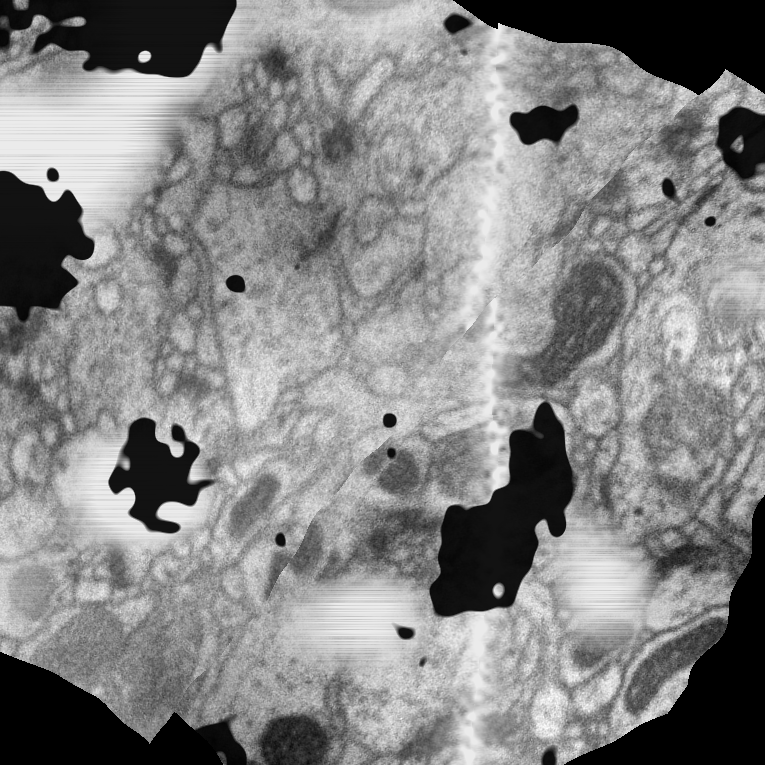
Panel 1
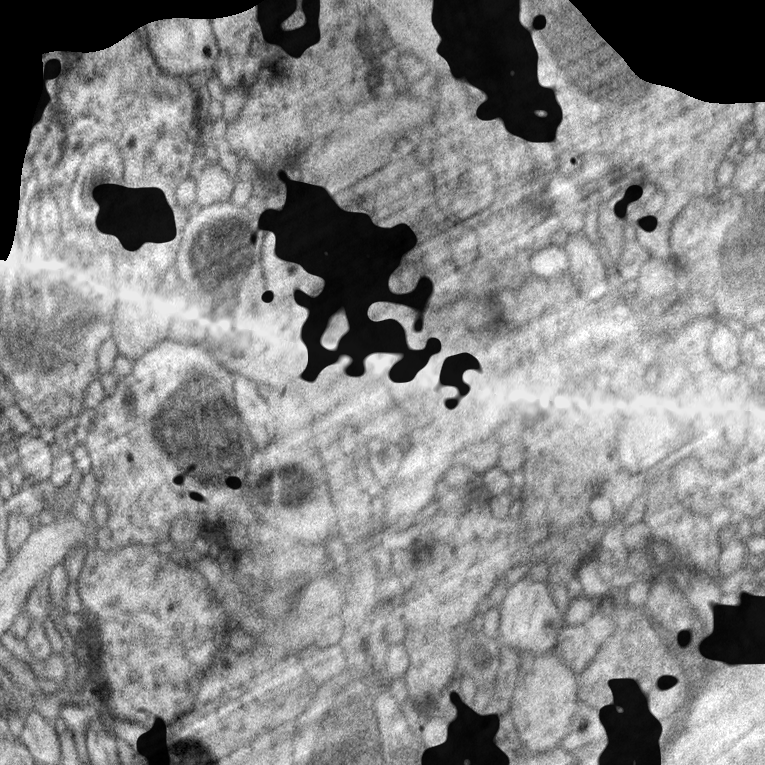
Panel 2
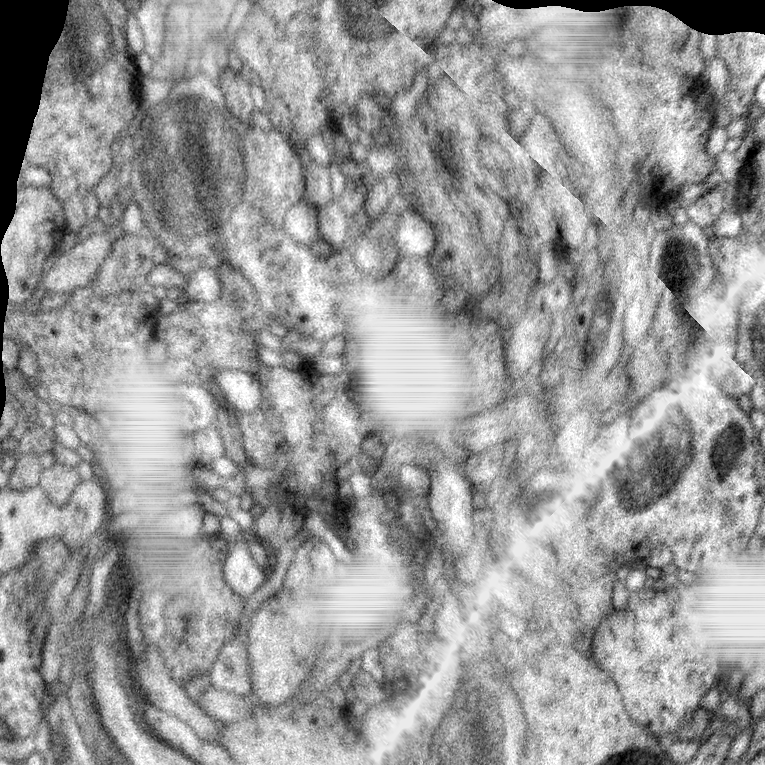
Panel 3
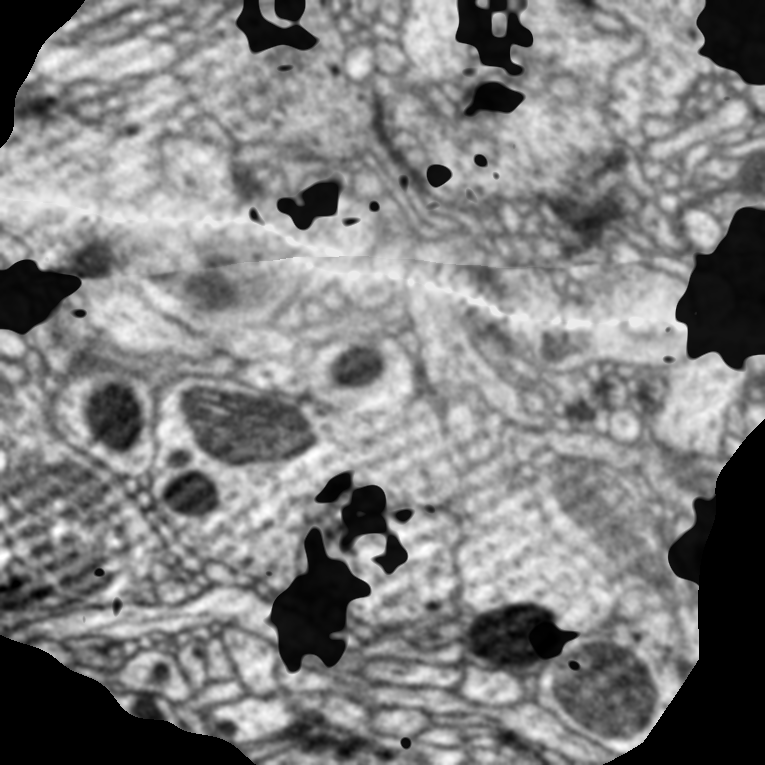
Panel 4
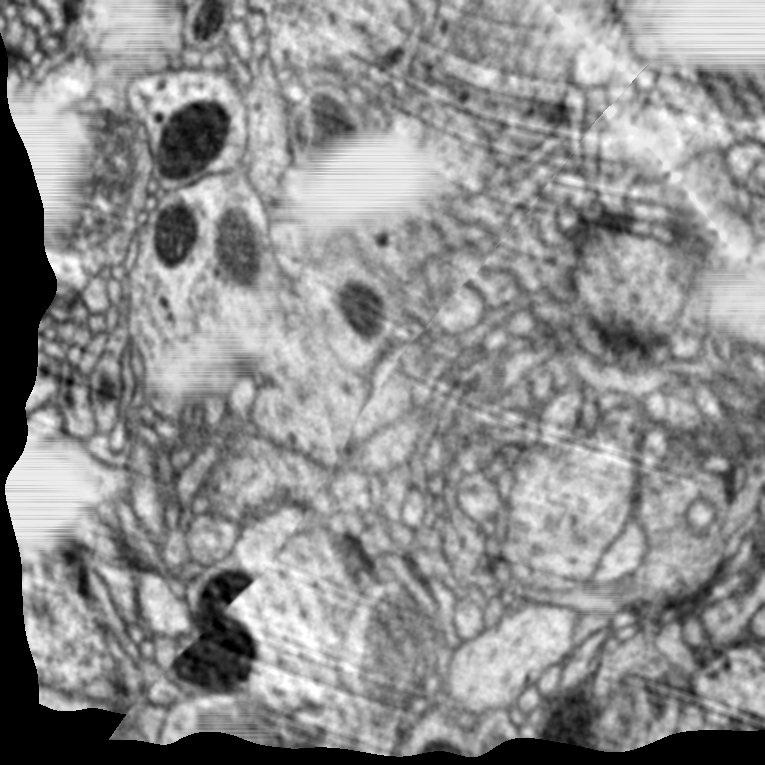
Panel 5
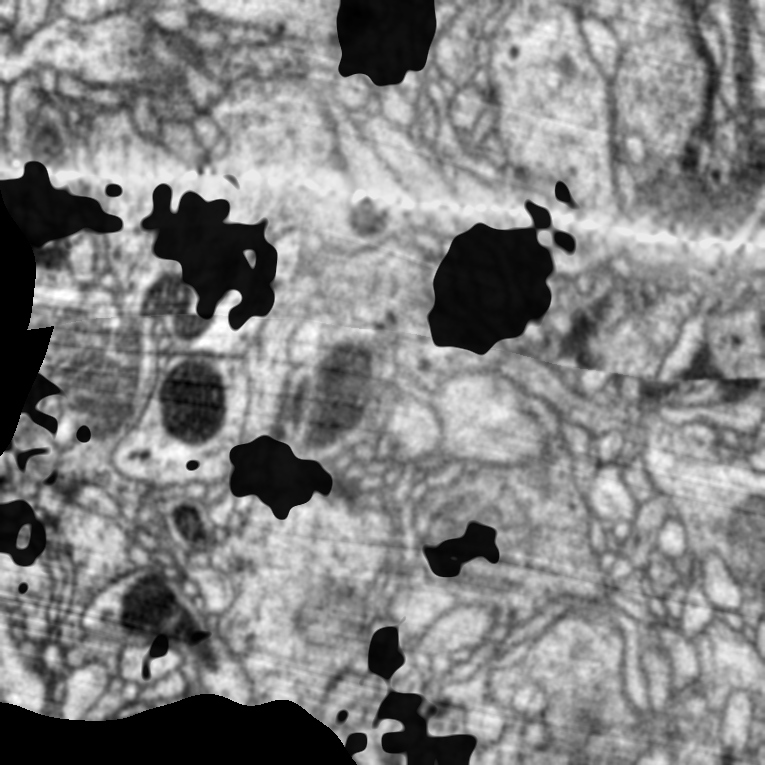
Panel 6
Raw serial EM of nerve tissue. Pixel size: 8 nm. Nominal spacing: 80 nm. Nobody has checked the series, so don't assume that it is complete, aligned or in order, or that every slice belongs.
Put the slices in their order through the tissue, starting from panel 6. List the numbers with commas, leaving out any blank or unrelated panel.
6, 5, 4, 3, 2, 1

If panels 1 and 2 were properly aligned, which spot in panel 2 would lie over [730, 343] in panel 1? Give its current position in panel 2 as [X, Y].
[82, 205]

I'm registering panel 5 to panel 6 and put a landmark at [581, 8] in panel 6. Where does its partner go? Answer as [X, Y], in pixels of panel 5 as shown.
[591, 594]

